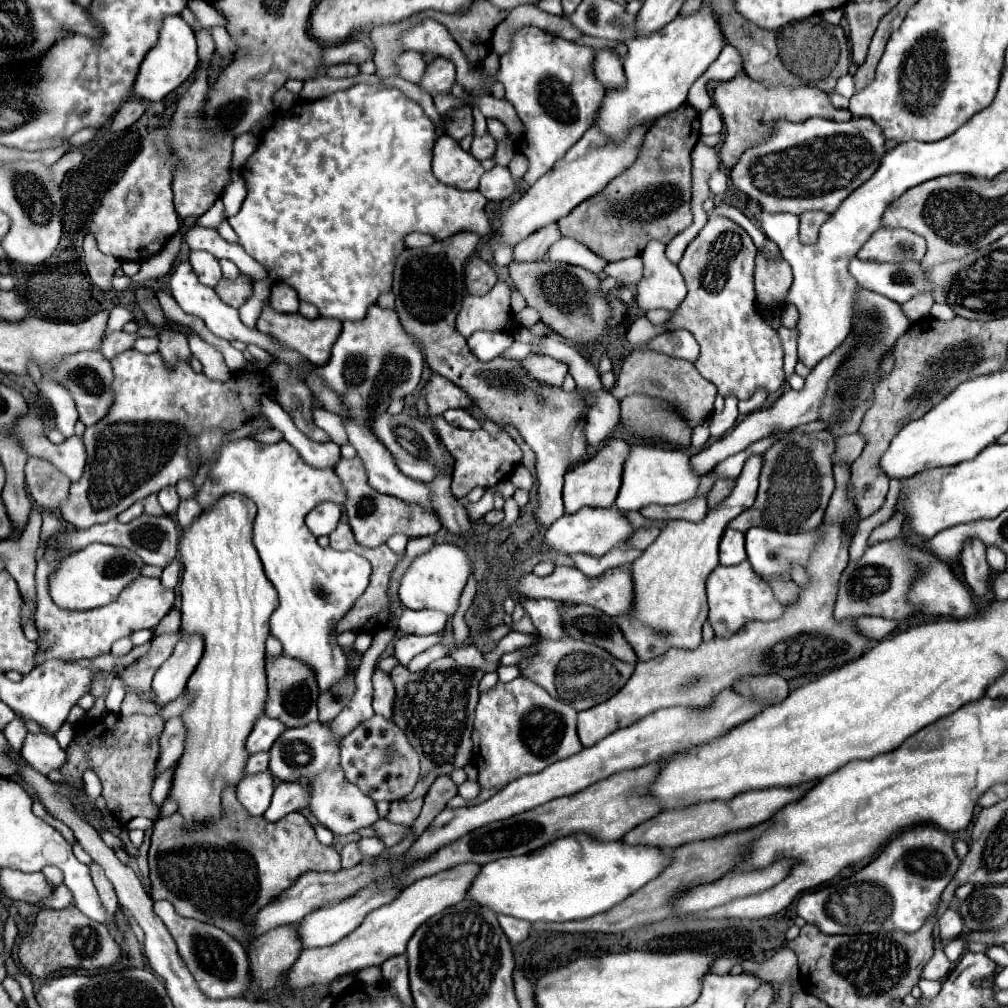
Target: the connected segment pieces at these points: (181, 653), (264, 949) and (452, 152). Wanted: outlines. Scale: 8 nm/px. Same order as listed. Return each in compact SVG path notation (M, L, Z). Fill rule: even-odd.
M188 635L186 639L180 639L172 651L172 655L162 663L162 667L154 675L154 691L156 691L156 705L158 709L164 707L166 701L176 699L192 671L198 667L200 659L204 655L204 639L202 635Z
M280 925L256 937L248 947L252 979L260 983L262 991L270 989L276 977L294 965L302 949L296 925Z
M442 135L436 143L446 143L446 145L434 147L434 161L432 161L434 175L442 183L454 185L456 189L475 190L485 172L481 163L448 135Z

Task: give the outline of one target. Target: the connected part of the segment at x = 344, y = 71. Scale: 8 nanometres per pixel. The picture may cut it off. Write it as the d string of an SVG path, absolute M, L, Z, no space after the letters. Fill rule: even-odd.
M342 63L342 65L334 65L326 69L328 77L356 77L358 73L360 73L358 65L350 65L350 63Z

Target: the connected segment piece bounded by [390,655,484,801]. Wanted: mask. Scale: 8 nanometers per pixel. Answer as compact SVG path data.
M442 657L430 663L424 671L412 673L406 667L398 665L390 671L390 679L396 687L394 701L394 717L392 721L404 731L410 745L420 757L422 775L414 787L414 791L406 797L412 801L416 797L424 797L430 785L440 775L450 775L456 767L466 767L472 759L472 719L478 703L478 683L484 677L482 671L474 671L458 665L452 657Z

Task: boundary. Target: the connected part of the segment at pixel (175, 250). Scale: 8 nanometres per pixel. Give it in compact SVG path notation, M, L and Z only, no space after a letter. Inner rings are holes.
M188 217L183 220L181 229L166 243L166 247L154 255L154 257L148 257L142 261L142 269L132 277L132 285L142 285L150 279L158 279L158 277L164 277L174 261L178 259L178 253L180 253L180 245L182 245L182 237L190 230L197 222L196 217Z

